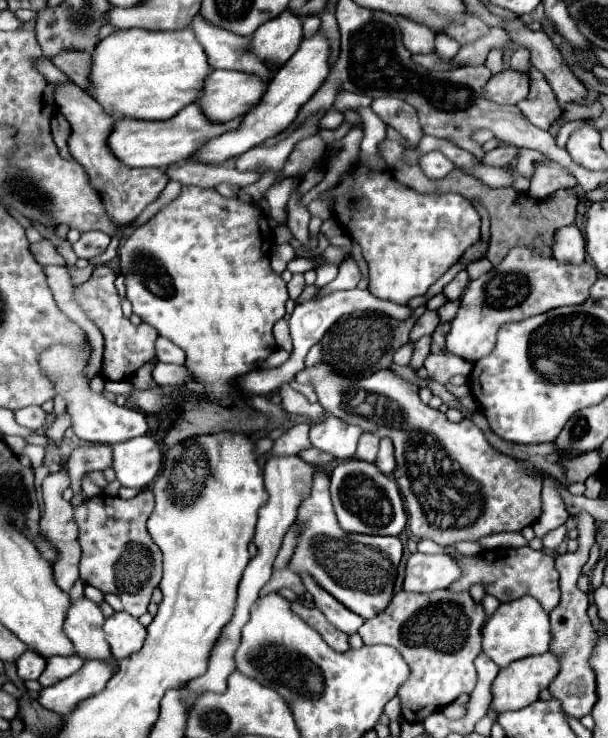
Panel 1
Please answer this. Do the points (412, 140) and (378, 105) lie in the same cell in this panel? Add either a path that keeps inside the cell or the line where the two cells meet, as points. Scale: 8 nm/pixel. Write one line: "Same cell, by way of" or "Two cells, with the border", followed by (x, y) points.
Same cell, by way of (413, 139), (397, 121)

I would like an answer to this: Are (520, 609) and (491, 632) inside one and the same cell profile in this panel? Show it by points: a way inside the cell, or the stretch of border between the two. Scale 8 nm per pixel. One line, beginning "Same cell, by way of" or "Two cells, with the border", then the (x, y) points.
Same cell, by way of (504, 618)

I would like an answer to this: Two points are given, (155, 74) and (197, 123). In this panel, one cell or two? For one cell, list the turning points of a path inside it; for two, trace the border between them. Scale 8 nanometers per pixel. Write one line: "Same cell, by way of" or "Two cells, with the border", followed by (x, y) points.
Two cells, with the border (117, 118), (134, 118), (138, 121), (159, 122), (175, 117), (181, 110), (184, 110), (184, 107), (197, 102)

